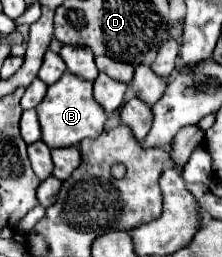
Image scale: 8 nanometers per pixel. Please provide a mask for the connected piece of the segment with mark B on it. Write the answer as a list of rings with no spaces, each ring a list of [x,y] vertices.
[[[65,72],[55,84],[47,88],[43,102],[35,110],[39,114],[41,140],[49,148],[77,146],[83,138],[97,138],[103,132],[107,120],[105,110],[93,98],[93,84],[71,72]]]

